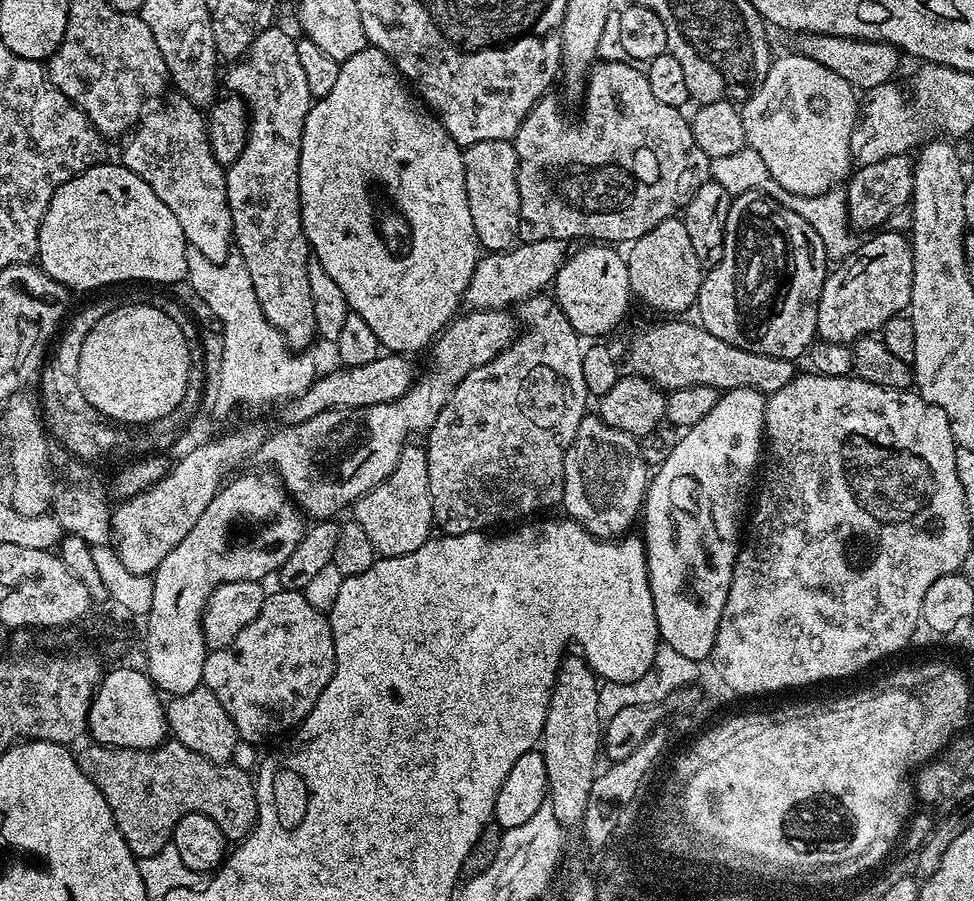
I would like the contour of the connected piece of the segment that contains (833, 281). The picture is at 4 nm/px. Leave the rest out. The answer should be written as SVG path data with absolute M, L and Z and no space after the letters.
M886 230L877 231L880 233L878 233L877 236L870 237L869 240L865 242L865 244L863 241L863 243L861 243L859 247L857 247L855 252L852 252L849 256L845 258L845 260L839 261L839 263L837 263L835 267L833 267L831 271L829 271L827 278L824 279L824 285L822 286L822 290L820 291L820 301L818 302L818 326L816 327L816 334L817 337L819 337L819 339L829 340L830 342L838 342L839 344L851 345L853 342L859 340L861 336L871 336L873 334L879 333L880 329L884 327L884 324L886 322L890 322L890 318L894 318L895 316L901 315L901 313L903 313L905 309L907 309L909 305L911 305L912 283L914 282L914 258L912 257L912 241L911 239L909 239L907 235L905 235L905 233L903 236L903 234L900 232L882 232L882 231L886 231Z

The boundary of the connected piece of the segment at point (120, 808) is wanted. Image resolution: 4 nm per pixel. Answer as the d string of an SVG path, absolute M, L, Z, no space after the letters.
M171 738L157 748L110 748L95 742L89 745L78 752L78 766L106 798L126 846L137 858L158 854L170 843L174 826L186 814L195 812L214 818L225 841L239 842L252 833L258 802L256 782L249 769L231 762L215 764Z

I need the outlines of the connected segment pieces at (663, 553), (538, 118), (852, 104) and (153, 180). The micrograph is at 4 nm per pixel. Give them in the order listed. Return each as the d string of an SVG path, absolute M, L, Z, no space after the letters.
M753 388L727 389L720 395L710 414L706 414L702 422L687 429L679 437L669 456L649 479L648 493L644 496L642 539L648 559L648 581L654 598L654 614L658 618L660 638L667 647L697 662L707 661L712 655L718 622L722 618L722 606L726 606L726 594L730 594L734 562L742 543L742 521L746 516L744 503L747 500L749 503L754 488L752 475L755 472L757 475L761 467L762 449L766 444L765 403L765 393L756 392Z
M605 59L597 63L588 74L588 82L582 97L584 104L584 117L577 124L568 124L564 128L564 116L560 113L560 104L552 97L552 94L545 94L539 102L526 114L522 126L518 126L514 137L516 146L516 157L518 158L518 198L520 199L520 235L521 241L530 240L562 240L573 242L611 242L613 245L620 246L620 243L631 242L642 238L658 222L666 218L677 215L690 202L694 190L702 186L710 178L710 159L702 152L698 143L694 140L691 133L689 117L683 116L684 112L674 106L666 106L663 102L658 102L654 98L653 91L647 82L647 74L644 70L638 70L637 65L632 62L625 62L623 59Z
M777 55L764 81L743 101L739 111L747 147L758 150L762 162L766 162L766 170L774 174L774 182L793 196L817 196L837 187L853 171L850 134L854 134L858 119L858 92L842 74L834 74L834 70L814 62L814 58L795 55Z
M172 94L161 108L149 107L141 115L131 129L130 135L123 141L124 157L122 163L130 169L178 218L178 226L182 226L187 247L199 250L210 262L218 262L228 259L232 239L232 219L230 218L230 206L226 202L226 178L224 177L225 165L219 164L208 145L208 126L206 116L197 105L192 104L184 96Z

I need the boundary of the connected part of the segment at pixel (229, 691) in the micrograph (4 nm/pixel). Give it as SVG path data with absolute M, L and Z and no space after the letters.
M276 590L273 596L265 595L258 618L240 631L230 646L209 651L203 687L213 691L230 714L237 737L245 744L260 746L267 736L280 736L300 727L326 690L335 665L327 615L314 610L303 592Z

